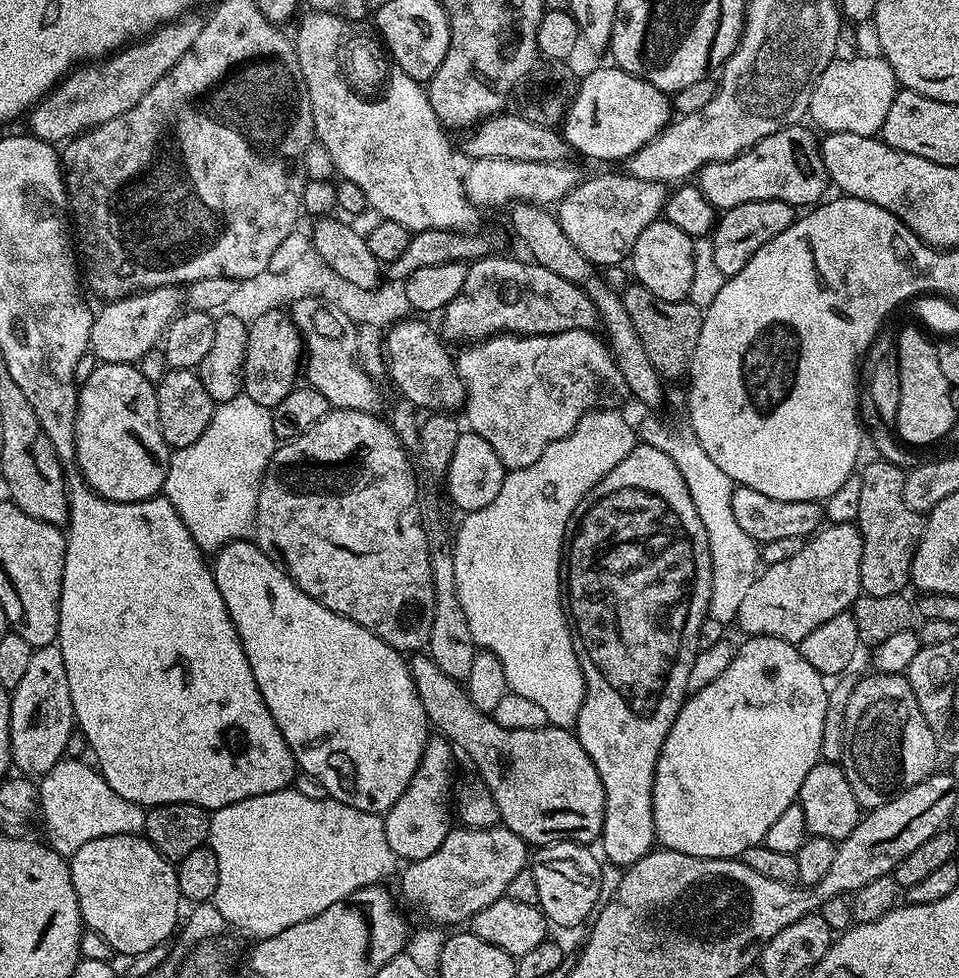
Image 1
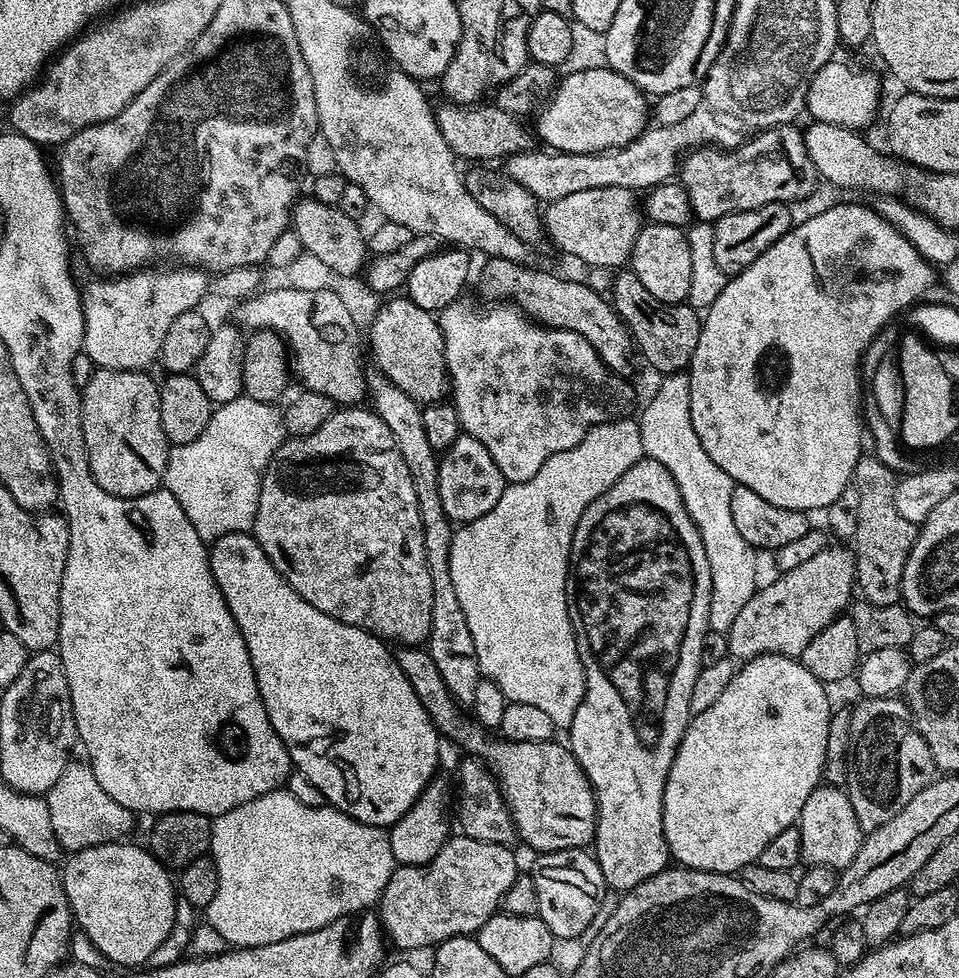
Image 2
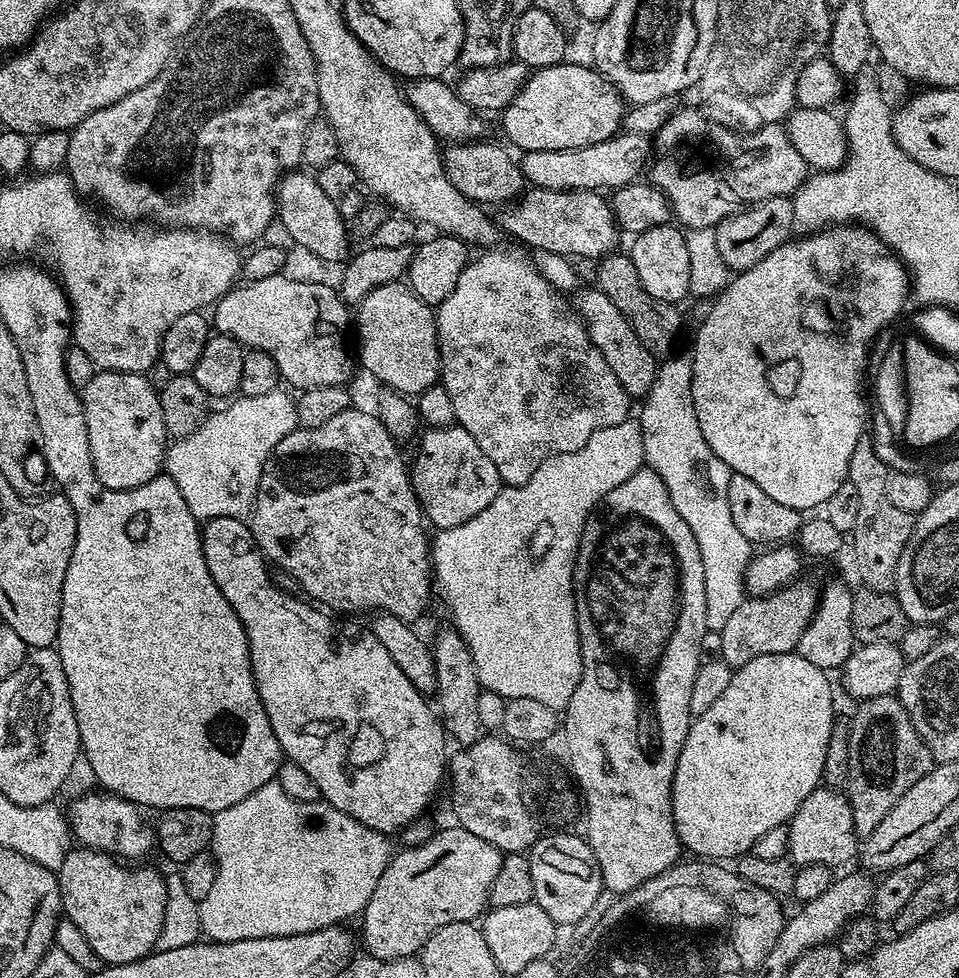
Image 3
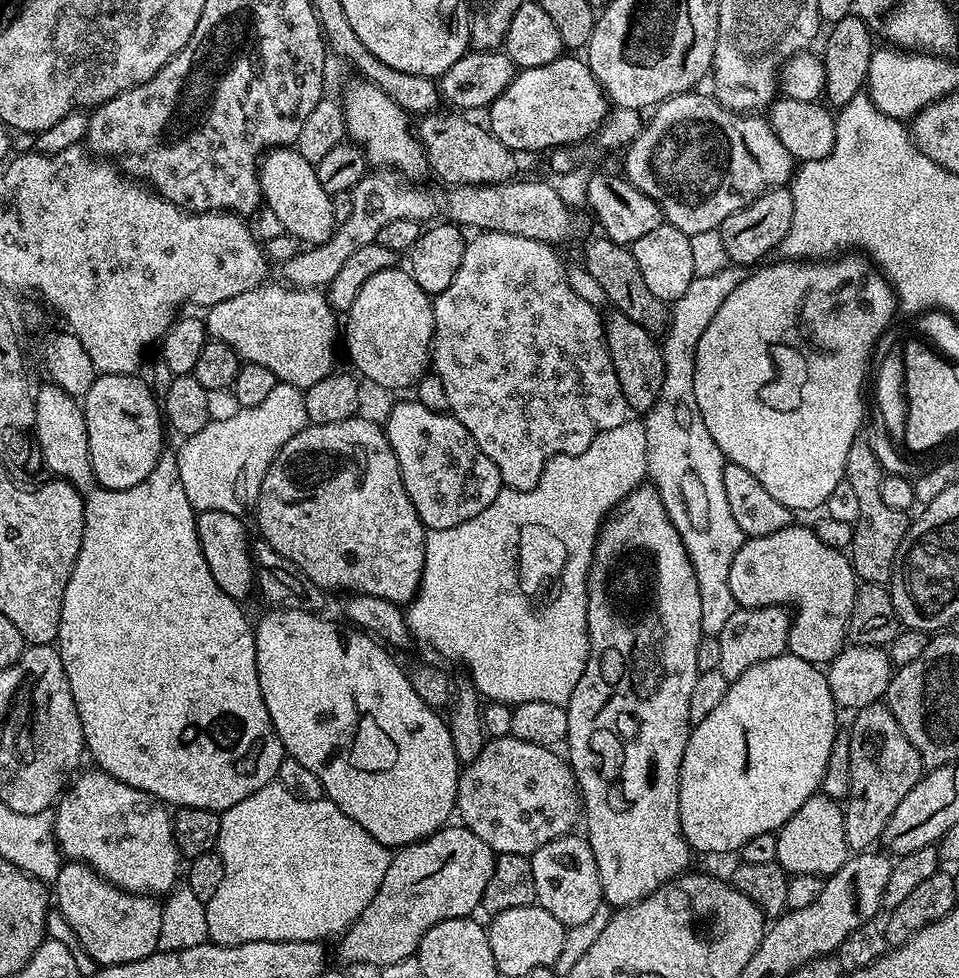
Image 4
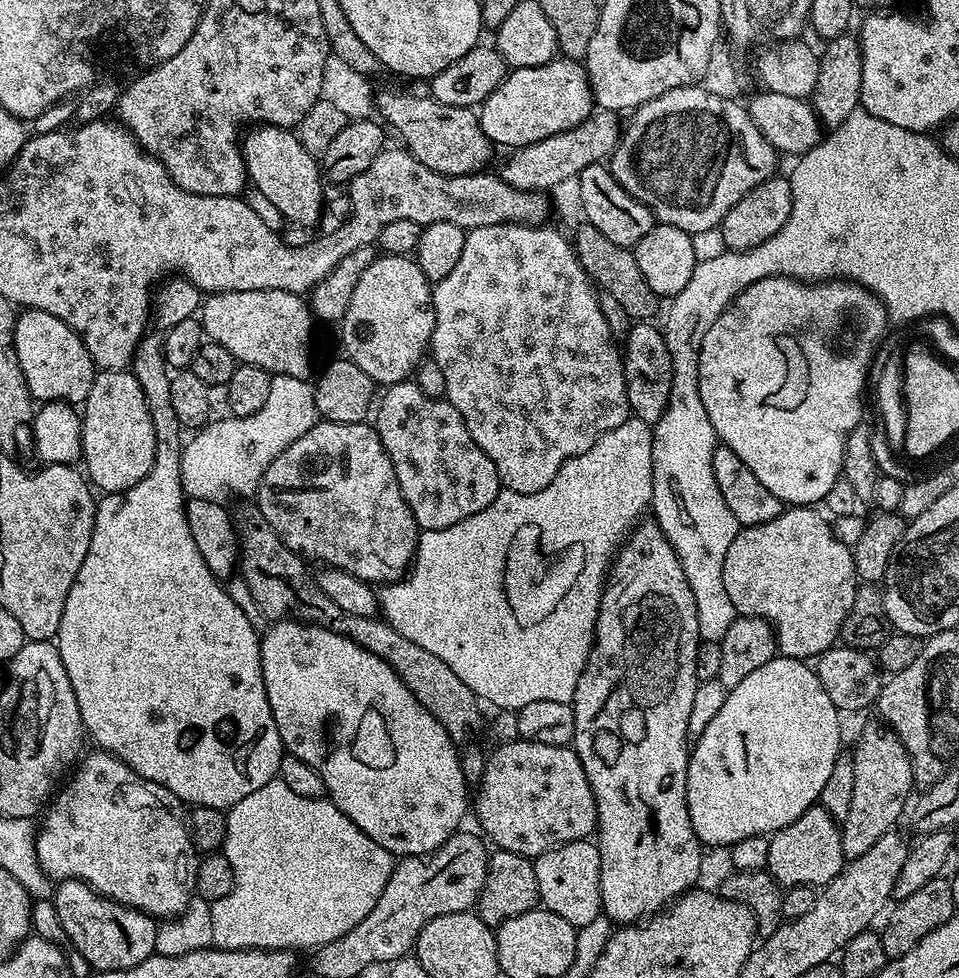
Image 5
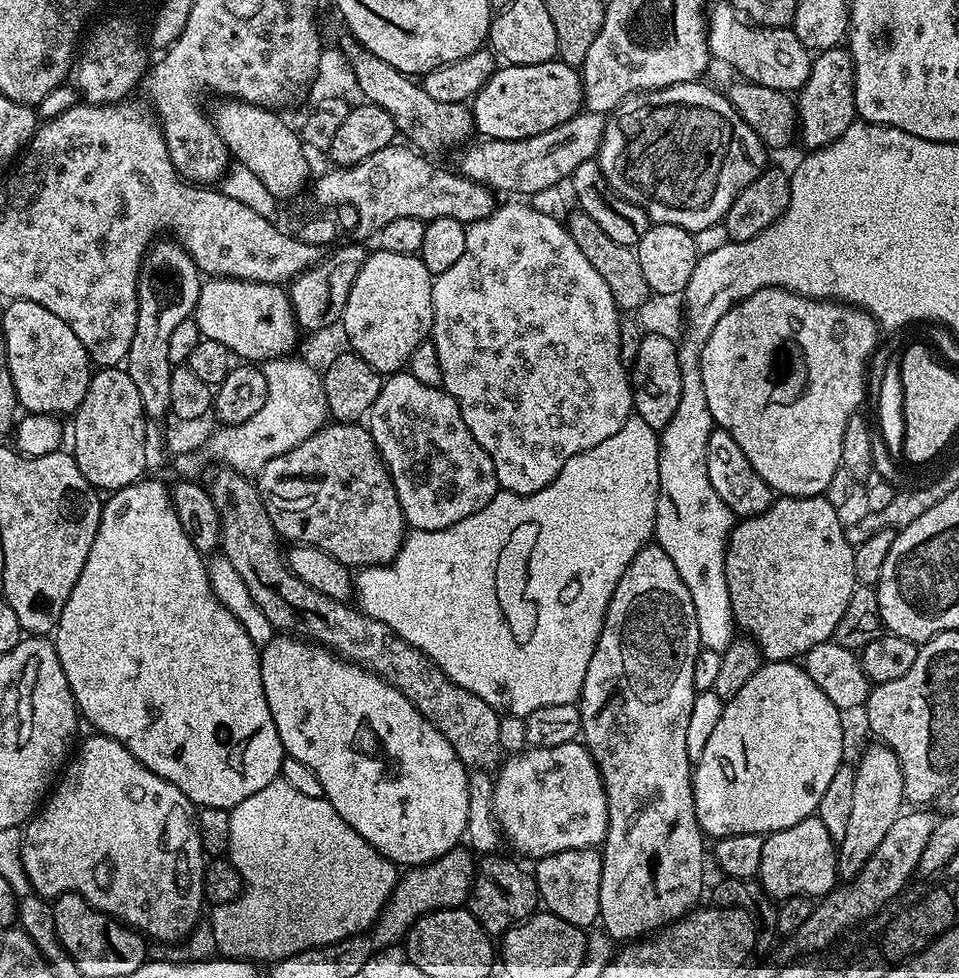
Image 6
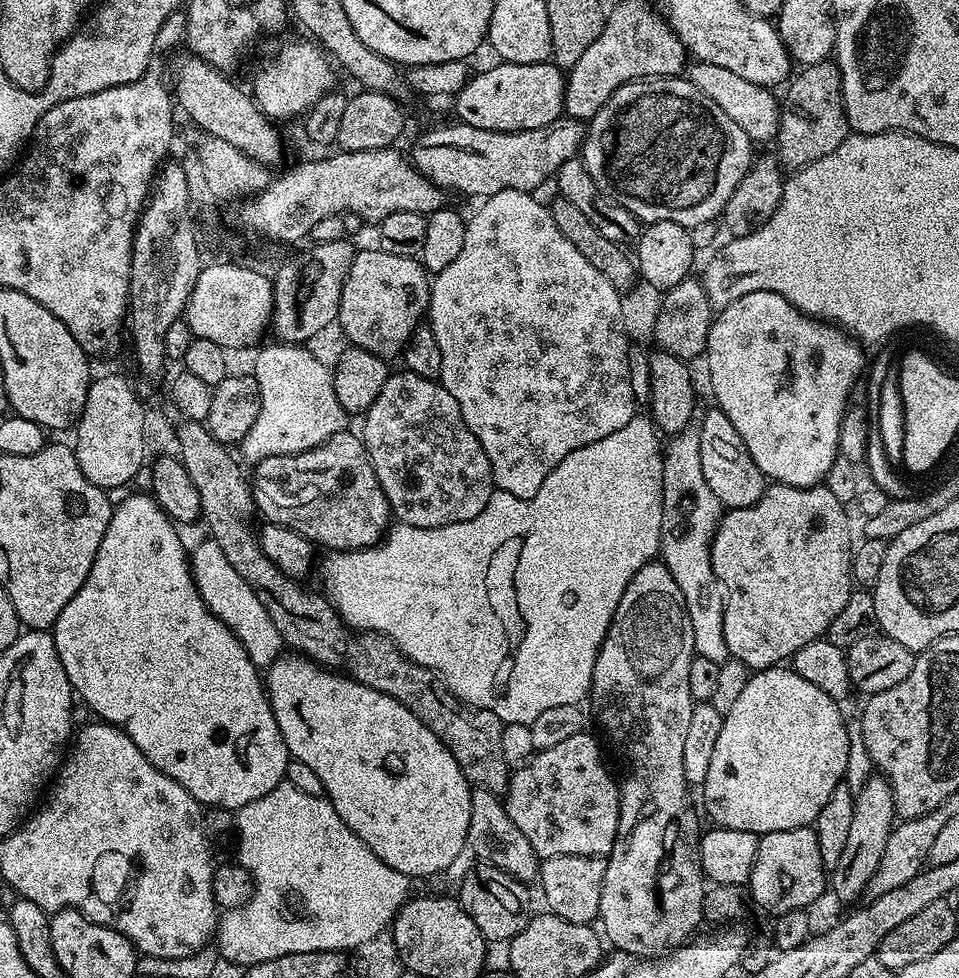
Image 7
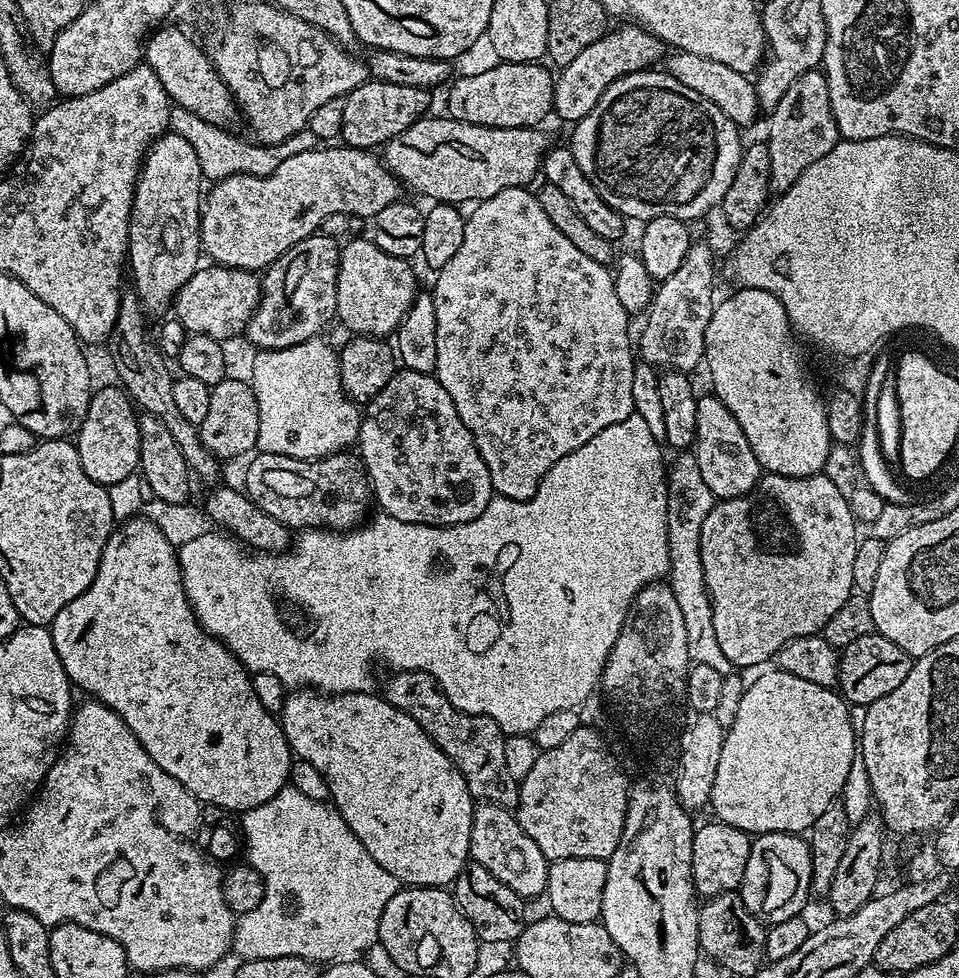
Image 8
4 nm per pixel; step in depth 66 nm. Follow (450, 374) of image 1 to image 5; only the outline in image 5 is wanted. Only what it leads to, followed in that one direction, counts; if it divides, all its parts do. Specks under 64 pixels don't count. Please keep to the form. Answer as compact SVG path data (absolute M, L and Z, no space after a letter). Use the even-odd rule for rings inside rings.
M377 255L375 262L366 266L362 278L358 278L358 286L354 286L354 294L350 294L350 306L346 306L346 314L338 324L340 344L344 347L343 355L347 360L354 362L354 366L360 367L365 374L370 374L373 384L405 383L425 359L436 321L432 289L433 285L424 277L412 256Z

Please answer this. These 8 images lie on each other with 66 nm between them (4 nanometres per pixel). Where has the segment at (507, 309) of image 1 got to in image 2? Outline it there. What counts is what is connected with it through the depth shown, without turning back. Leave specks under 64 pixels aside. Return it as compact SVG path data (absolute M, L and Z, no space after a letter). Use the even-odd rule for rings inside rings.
M489 259L488 265L480 272L480 292L488 302L511 302L523 313L529 321L543 326L545 329L556 329L558 331L574 331L602 358L602 362L611 370L617 372L619 376L631 377L632 372L632 352L634 356L634 341L632 333L624 325L624 319L617 314L612 306L612 301L607 295L599 296L588 284L583 284L580 280L567 280L564 276L555 276L552 272L543 272L540 266L528 267L525 264L515 264L513 261Z

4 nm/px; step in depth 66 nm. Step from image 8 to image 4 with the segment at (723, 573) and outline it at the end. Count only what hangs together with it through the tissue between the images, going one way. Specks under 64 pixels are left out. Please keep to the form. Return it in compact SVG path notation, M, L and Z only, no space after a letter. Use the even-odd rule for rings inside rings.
M799 522L787 524L782 530L774 530L774 534L750 536L744 545L734 554L734 562L730 564L730 594L734 594L737 605L741 608L753 607L752 572L788 572L774 596L775 603L790 606L792 629L788 635L788 652L817 666L827 666L832 659L846 647L848 640L848 623L850 610L854 610L854 598L858 587L856 571L852 569L852 561L836 548L831 548L822 537Z

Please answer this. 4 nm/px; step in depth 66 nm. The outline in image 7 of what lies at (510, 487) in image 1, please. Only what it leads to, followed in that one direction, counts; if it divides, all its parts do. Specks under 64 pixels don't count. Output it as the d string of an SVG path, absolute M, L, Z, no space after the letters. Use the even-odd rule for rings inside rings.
M638 414L622 430L614 430L614 434L606 434L606 438L598 438L598 442L590 442L590 446L582 446L558 466L542 482L542 490L534 494L532 500L514 498L514 494L493 491L490 502L474 518L466 522L454 522L450 526L437 528L419 528L409 524L393 523L384 533L384 539L369 548L356 548L352 552L329 551L324 560L324 569L320 576L324 579L323 595L332 601L345 624L360 632L379 632L389 636L396 648L406 658L426 666L444 681L445 688L456 699L471 708L490 710L498 714L501 724L526 724L534 722L538 714L550 710L553 706L580 704L589 695L594 674L594 662L598 658L598 650L608 633L610 622L618 610L618 602L622 602L622 594L626 594L626 586L630 586L630 578L642 570L642 566L653 563L660 555L660 539L662 538L662 466L664 453L658 429L647 415Z

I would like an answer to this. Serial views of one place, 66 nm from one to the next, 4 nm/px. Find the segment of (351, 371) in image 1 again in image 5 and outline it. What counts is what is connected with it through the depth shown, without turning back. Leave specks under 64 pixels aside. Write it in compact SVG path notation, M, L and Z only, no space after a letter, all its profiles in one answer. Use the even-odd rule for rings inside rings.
M286 290L218 292L209 295L202 304L202 323L208 340L226 346L240 364L253 364L277 376L309 375L312 320L314 313L309 301L303 295Z

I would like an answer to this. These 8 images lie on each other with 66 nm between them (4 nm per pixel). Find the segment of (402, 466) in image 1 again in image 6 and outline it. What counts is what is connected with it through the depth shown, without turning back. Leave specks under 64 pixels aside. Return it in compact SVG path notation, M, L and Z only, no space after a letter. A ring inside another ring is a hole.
M329 422L325 424L313 436L306 438L306 442L294 446L294 450L278 454L278 458L270 458L270 462L266 462L266 466L258 473L258 487L262 502L266 506L266 514L270 514L270 522L275 526L277 536L285 541L292 540L288 542L293 545L309 544L318 550L326 550L326 554L338 558L338 562L348 565L349 569L359 570L373 564L389 563L398 554L400 544L404 541L406 525L402 514L402 506L398 506L398 494L394 494L392 479L374 446L374 438L369 434L363 423L341 424L339 422Z

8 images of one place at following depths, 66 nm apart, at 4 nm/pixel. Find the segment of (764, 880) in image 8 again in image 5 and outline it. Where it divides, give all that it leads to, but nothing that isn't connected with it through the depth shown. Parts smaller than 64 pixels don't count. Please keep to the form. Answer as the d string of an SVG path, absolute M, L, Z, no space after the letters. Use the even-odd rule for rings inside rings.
M808 808L794 822L790 822L782 830L771 833L766 870L775 878L777 884L785 889L828 884L846 863L841 831L837 817L831 816L825 808Z

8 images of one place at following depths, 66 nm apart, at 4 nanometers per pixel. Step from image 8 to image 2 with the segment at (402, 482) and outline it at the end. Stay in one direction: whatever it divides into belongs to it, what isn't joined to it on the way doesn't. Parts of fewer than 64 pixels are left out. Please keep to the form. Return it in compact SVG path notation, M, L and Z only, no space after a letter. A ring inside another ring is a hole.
M462 434L449 448L443 449L436 470L442 510L456 526L474 522L482 518L482 514L490 514L490 510L498 506L498 498L502 498L506 487L502 470L498 470L498 466L494 466L494 458L490 458L490 450L467 434Z

